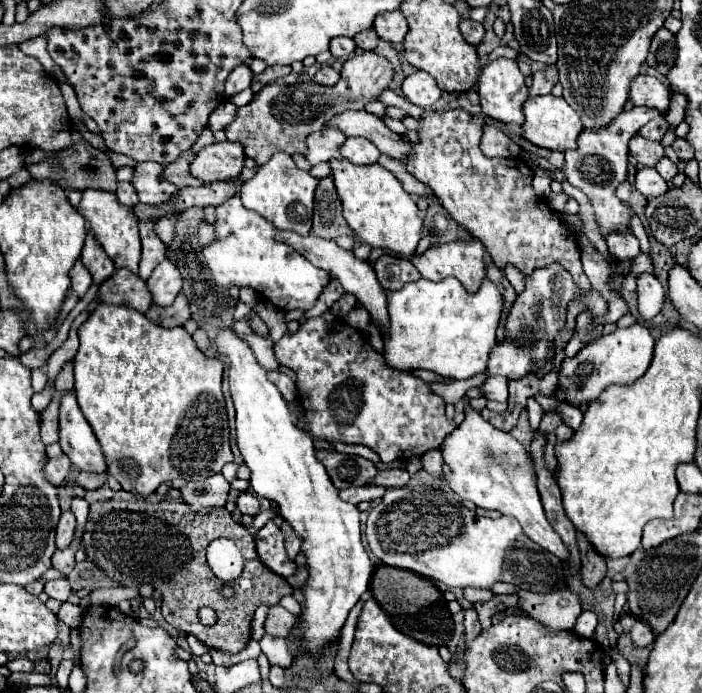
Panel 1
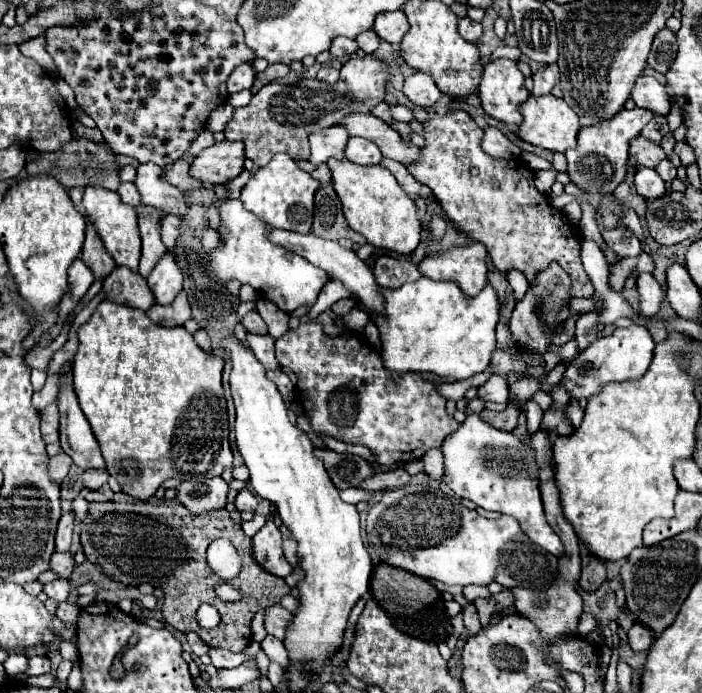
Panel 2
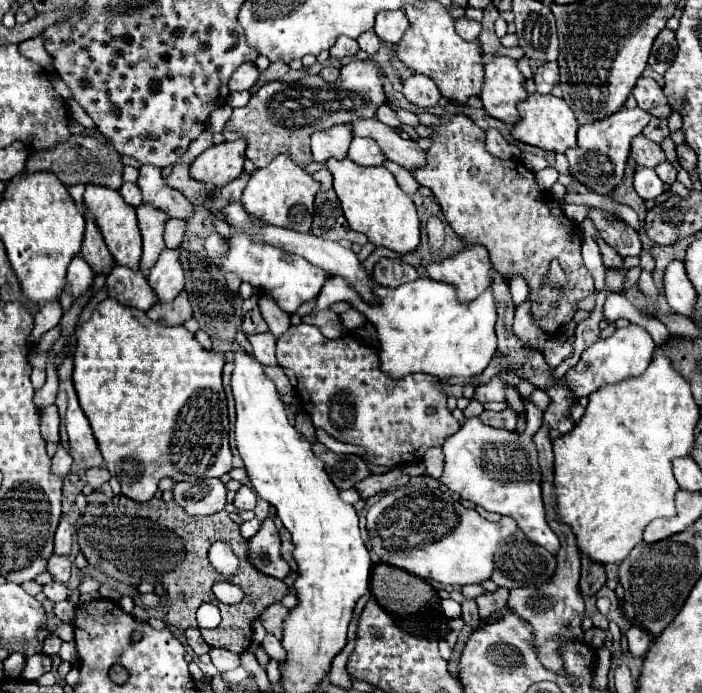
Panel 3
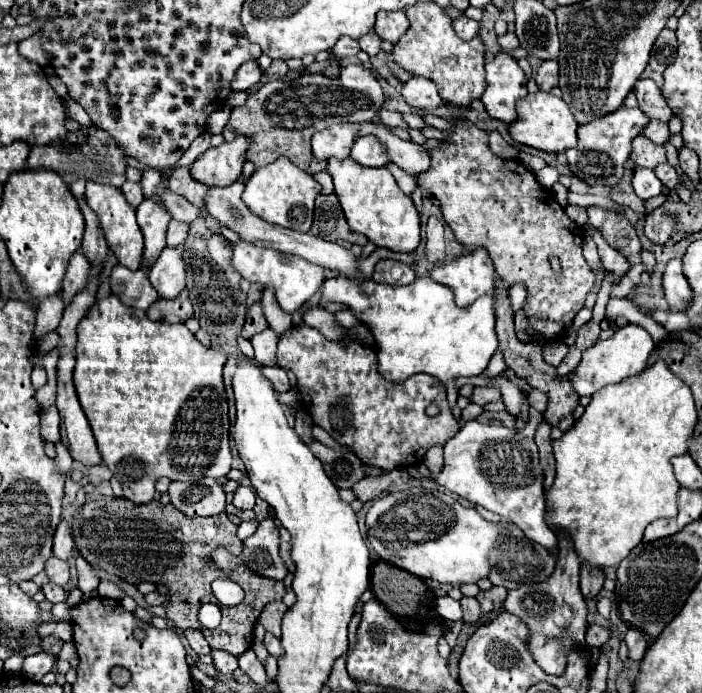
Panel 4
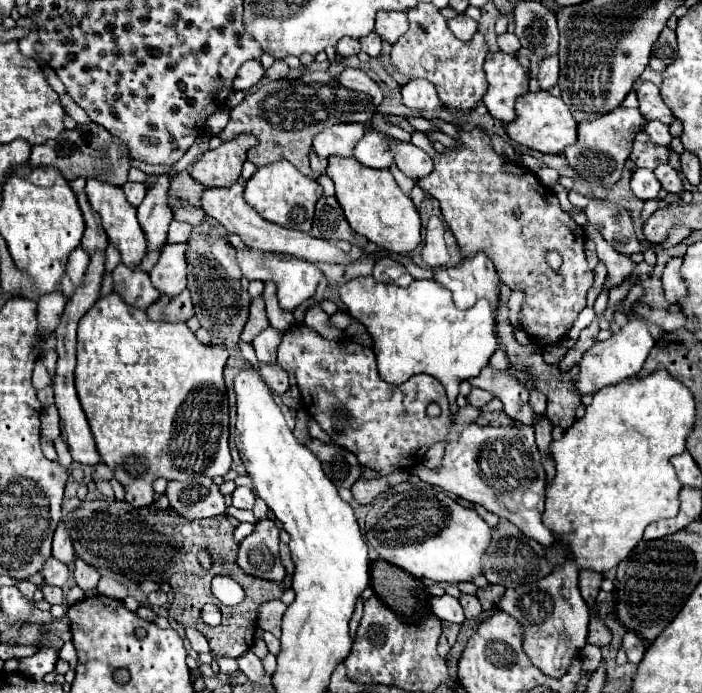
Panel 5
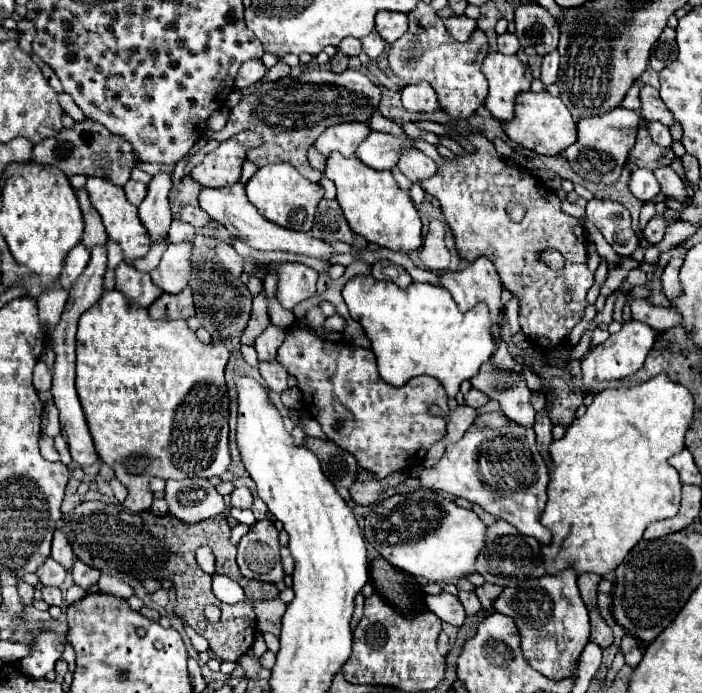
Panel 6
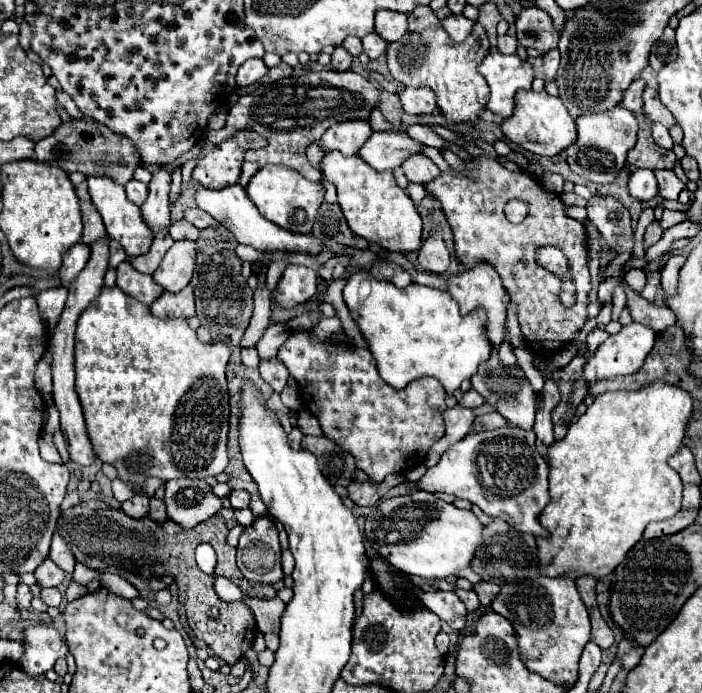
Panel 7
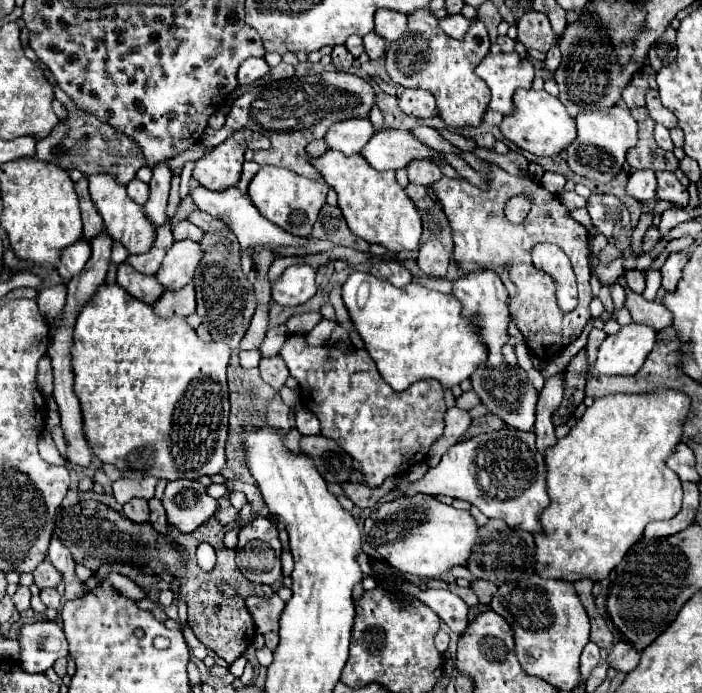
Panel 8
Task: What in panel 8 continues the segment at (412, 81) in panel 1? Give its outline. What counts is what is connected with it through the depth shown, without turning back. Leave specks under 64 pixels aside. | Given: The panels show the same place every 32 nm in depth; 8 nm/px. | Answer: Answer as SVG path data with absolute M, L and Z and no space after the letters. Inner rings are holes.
M404 90L398 98L400 110L408 116L416 118L432 118L436 116L436 102L426 90Z

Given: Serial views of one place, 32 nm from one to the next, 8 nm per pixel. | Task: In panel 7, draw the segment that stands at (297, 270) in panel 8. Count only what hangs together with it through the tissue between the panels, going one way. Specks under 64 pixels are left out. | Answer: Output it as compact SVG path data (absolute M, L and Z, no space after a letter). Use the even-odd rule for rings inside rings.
M296 264L286 266L274 288L274 300L284 308L304 304L314 294L316 294L316 272L308 266L296 266Z

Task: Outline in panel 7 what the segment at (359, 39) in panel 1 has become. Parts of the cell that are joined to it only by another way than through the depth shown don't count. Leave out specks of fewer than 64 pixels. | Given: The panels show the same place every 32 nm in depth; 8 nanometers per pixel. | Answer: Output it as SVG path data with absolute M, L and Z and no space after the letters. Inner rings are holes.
M370 32L368 36L362 38L362 44L364 44L364 52L374 60L378 56L382 56L386 52L386 42L376 34L376 32Z

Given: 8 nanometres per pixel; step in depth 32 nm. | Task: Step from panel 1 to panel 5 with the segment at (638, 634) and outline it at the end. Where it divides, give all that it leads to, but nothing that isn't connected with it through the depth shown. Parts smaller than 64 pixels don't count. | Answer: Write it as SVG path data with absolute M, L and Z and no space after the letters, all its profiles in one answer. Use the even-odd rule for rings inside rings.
M626 632L626 636L622 638L622 646L626 650L626 656L628 656L628 662L632 664L638 664L644 656L644 650L646 650L646 644L644 640L638 636L638 634L632 634L632 632Z

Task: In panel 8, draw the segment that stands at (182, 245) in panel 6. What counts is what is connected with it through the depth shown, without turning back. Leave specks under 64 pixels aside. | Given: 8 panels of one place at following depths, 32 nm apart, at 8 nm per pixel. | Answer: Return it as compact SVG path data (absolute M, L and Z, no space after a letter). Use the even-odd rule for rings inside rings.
M178 240L174 246L166 252L166 258L156 274L160 284L168 290L180 290L186 286L200 264L202 258L202 246L194 240Z

